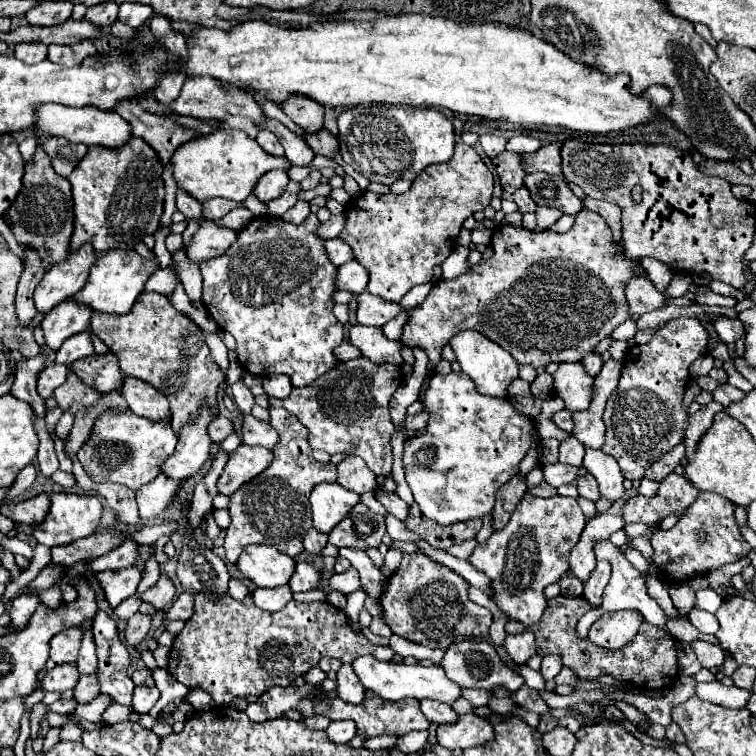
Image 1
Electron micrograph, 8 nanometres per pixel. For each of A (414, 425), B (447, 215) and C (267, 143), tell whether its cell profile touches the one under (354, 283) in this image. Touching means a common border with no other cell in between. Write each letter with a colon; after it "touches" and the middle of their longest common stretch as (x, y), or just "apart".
A: apart
B: touches (365, 269)
C: apart

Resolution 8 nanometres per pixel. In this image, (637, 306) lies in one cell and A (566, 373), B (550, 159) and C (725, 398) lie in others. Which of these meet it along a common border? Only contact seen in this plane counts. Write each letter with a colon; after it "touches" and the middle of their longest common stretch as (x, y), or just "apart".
A: apart
B: apart
C: apart

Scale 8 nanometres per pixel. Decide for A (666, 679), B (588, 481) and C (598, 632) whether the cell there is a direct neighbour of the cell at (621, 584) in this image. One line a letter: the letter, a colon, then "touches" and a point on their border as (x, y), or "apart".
A: touches (655, 625)
B: apart
C: touches (627, 609)

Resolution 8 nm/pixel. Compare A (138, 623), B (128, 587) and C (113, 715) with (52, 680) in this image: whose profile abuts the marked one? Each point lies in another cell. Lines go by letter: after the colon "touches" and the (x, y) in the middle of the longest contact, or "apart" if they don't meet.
A: apart
B: apart
C: apart

